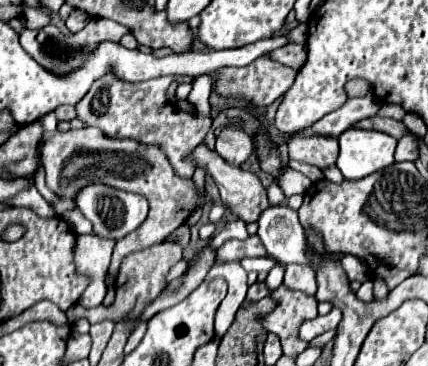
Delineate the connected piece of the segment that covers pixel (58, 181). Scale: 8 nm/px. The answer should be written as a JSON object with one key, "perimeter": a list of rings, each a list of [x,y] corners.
{"perimeter":[[[98,127],[72,129],[68,133],[56,133],[46,139],[42,147],[42,165],[46,169],[46,185],[64,197],[74,197],[84,185],[104,183],[122,191],[140,193],[148,199],[150,214],[132,235],[116,241],[110,273],[116,275],[122,259],[128,253],[146,249],[150,245],[160,243],[166,235],[170,235],[180,223],[184,223],[190,213],[204,205],[204,191],[200,193],[192,179],[180,179],[164,151],[156,145],[146,145],[134,139],[112,139],[102,135]]]}

